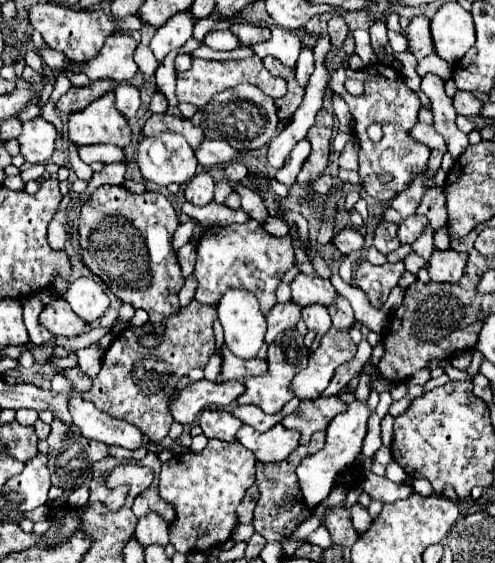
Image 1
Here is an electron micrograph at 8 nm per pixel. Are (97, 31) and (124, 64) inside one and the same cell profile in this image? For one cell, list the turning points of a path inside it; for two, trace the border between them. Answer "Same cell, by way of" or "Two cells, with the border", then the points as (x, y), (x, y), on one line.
Two cells, with the border (82, 64), (97, 57), (109, 35), (118, 31), (131, 34)

